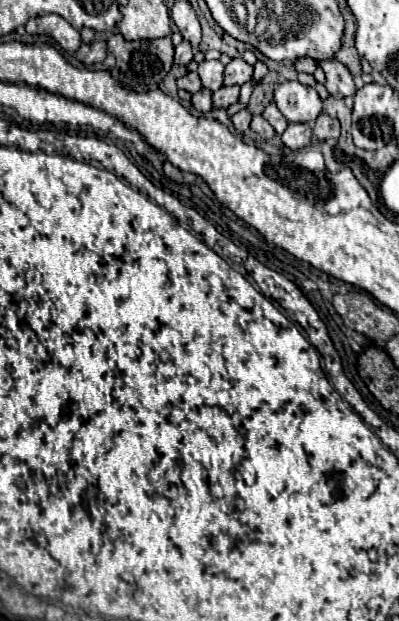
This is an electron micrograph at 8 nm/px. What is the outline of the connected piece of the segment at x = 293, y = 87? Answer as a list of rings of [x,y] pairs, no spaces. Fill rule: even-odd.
[[[282,82],[274,90],[274,104],[288,122],[314,124],[322,112],[322,100],[314,88],[300,82]]]

